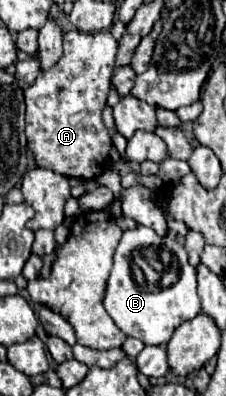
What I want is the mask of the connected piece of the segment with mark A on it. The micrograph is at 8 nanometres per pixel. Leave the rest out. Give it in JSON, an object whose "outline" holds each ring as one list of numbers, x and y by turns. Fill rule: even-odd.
{"outline":[[70,30,64,34,64,54,58,60,58,64,50,70,40,72,36,82,24,90,28,148,34,152,36,164,40,168,48,168,62,176,82,178,82,180,96,180,108,168,110,164,108,154,112,148,112,140,102,122,102,110,106,106,106,98,110,92,116,46,118,42,110,34,110,30,92,32,92,34]]}

